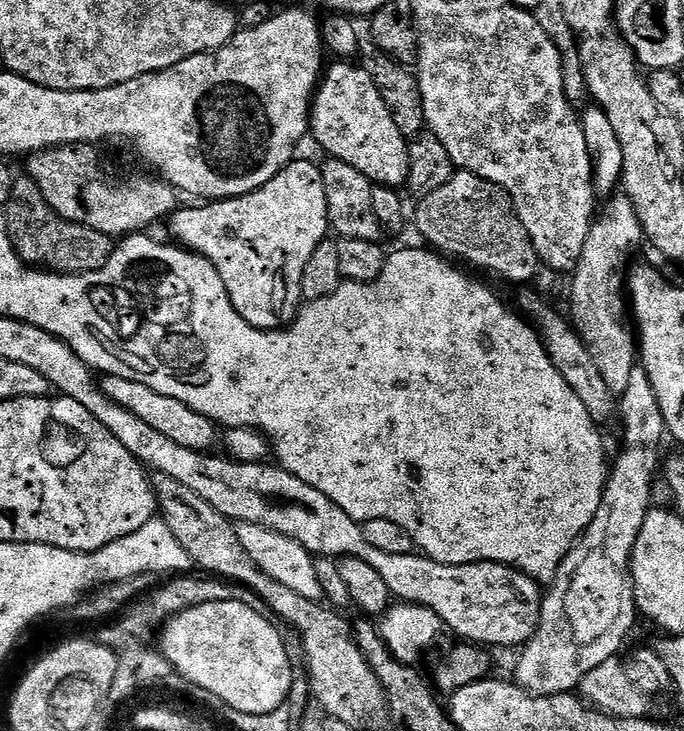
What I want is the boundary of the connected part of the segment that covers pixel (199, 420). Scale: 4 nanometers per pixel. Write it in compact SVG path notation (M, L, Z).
M104 376L102 387L104 393L114 402L118 402L123 408L130 410L132 414L142 418L150 426L154 426L154 430L158 430L158 434L166 434L166 438L178 442L178 446L186 446L186 450L208 452L213 449L211 447L215 442L216 444L218 442L220 432L218 426L212 420L206 418L205 415L198 414L190 406L186 406L186 402L178 402L178 398L170 398L166 394L158 394L158 390L154 390L151 384L134 382L130 378Z

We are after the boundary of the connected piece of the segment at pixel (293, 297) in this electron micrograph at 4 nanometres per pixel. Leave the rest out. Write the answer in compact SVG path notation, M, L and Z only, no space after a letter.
M293 159L277 176L270 178L266 186L250 194L204 202L201 208L181 207L170 217L171 239L187 251L205 256L214 265L218 274L222 274L232 305L243 320L255 328L264 324L284 324L288 316L296 316L300 311L304 300L302 276L306 274L306 262L310 262L310 254L318 250L330 232L324 173L317 165L315 168L310 161L300 159Z

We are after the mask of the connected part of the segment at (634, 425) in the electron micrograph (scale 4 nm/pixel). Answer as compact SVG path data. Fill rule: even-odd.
M642 366L631 372L626 390L618 397L618 424L624 427L624 449L611 465L598 514L594 514L588 529L580 535L580 539L573 544L564 561L558 566L556 577L550 582L549 588L552 589L549 592L547 589L542 596L540 623L536 625L536 633L523 645L519 653L521 656L516 664L514 680L533 696L575 693L582 678L586 678L586 674L590 674L594 666L602 666L602 662L621 655L620 647L627 642L632 627L635 626L636 620L638 621L636 591L632 585L632 551L634 542L638 542L642 522L646 522L646 514L654 504L652 479L656 476L655 472L658 472L656 455L660 452L660 443L666 440L662 410L658 406L654 386Z

